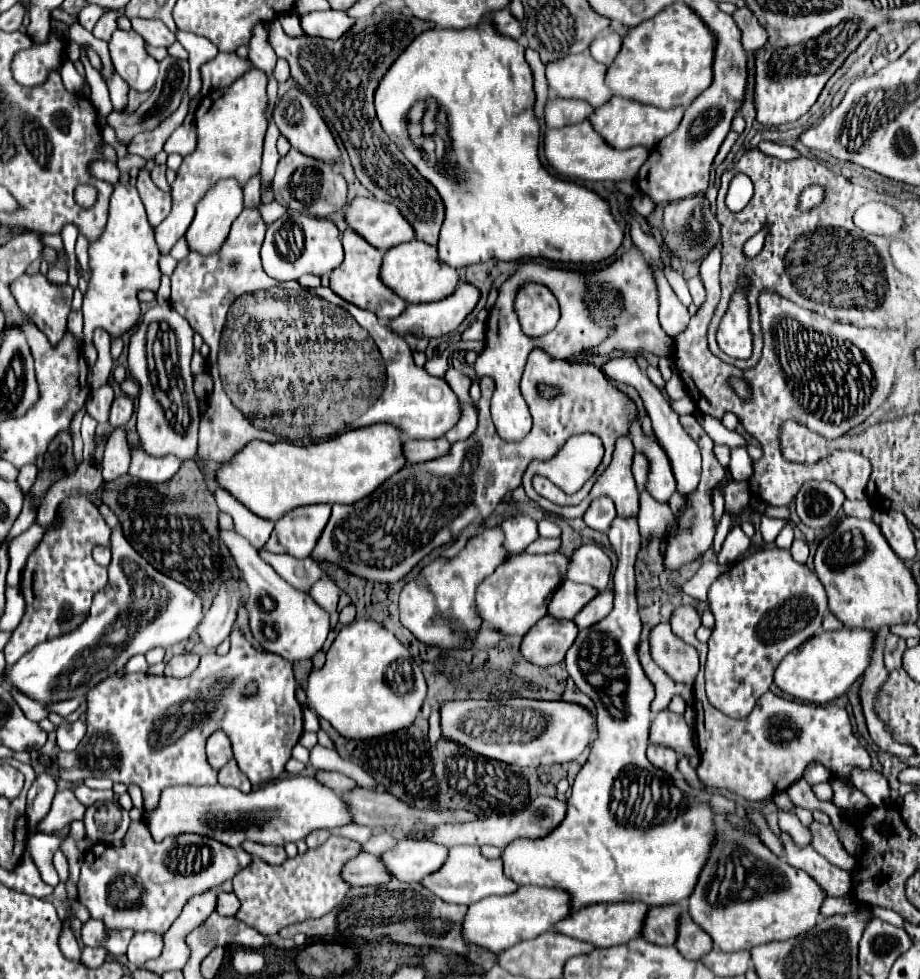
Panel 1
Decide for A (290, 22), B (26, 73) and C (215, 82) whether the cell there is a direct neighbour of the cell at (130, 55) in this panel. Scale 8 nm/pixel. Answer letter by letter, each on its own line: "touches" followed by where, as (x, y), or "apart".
A: apart
B: apart
C: apart

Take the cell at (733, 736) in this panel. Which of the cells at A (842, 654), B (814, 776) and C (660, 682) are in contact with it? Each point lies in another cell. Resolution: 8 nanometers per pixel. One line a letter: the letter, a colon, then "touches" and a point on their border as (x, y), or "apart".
A: touches (807, 702)
B: touches (821, 764)
C: touches (693, 693)

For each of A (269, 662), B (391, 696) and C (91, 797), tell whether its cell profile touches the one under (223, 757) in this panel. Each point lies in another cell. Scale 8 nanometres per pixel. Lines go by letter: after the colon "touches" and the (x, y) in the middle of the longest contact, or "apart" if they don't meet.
A: touches (206, 744)
B: apart
C: apart

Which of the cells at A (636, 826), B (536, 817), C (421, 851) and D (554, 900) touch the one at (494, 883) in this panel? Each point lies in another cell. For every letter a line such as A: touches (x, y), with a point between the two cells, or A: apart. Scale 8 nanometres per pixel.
A: touches (506, 874)
B: touches (465, 843)
C: touches (439, 869)
D: touches (494, 895)

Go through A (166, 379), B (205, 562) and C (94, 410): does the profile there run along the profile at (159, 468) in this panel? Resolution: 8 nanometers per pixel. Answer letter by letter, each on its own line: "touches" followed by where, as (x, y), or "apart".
A: touches (161, 455)
B: touches (155, 483)
C: apart

